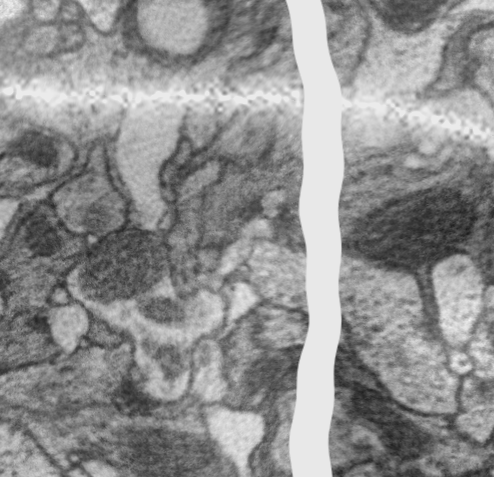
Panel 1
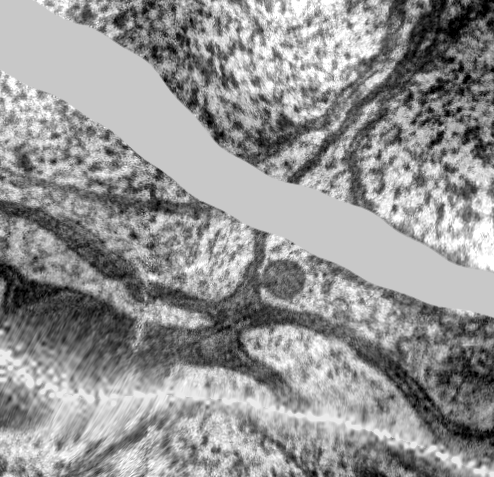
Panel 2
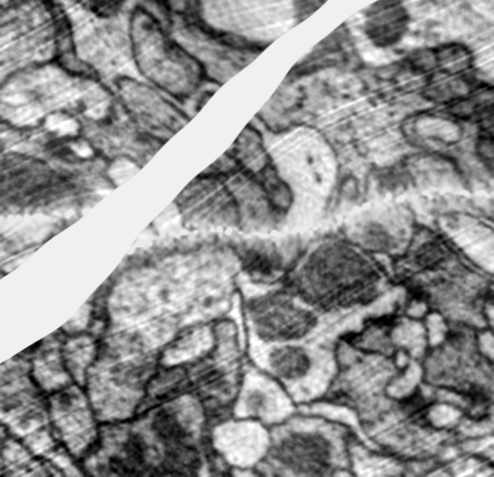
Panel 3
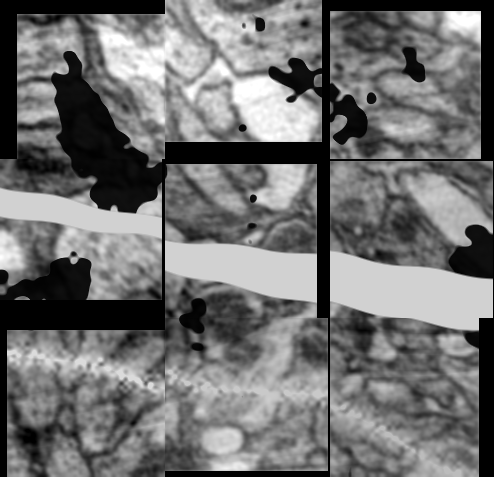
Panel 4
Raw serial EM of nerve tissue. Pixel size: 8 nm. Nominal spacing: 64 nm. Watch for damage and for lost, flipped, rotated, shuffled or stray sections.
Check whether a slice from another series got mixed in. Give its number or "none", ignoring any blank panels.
2

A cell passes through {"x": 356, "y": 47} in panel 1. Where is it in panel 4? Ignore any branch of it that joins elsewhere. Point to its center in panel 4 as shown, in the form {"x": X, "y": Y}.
{"x": 183, "y": 55}

